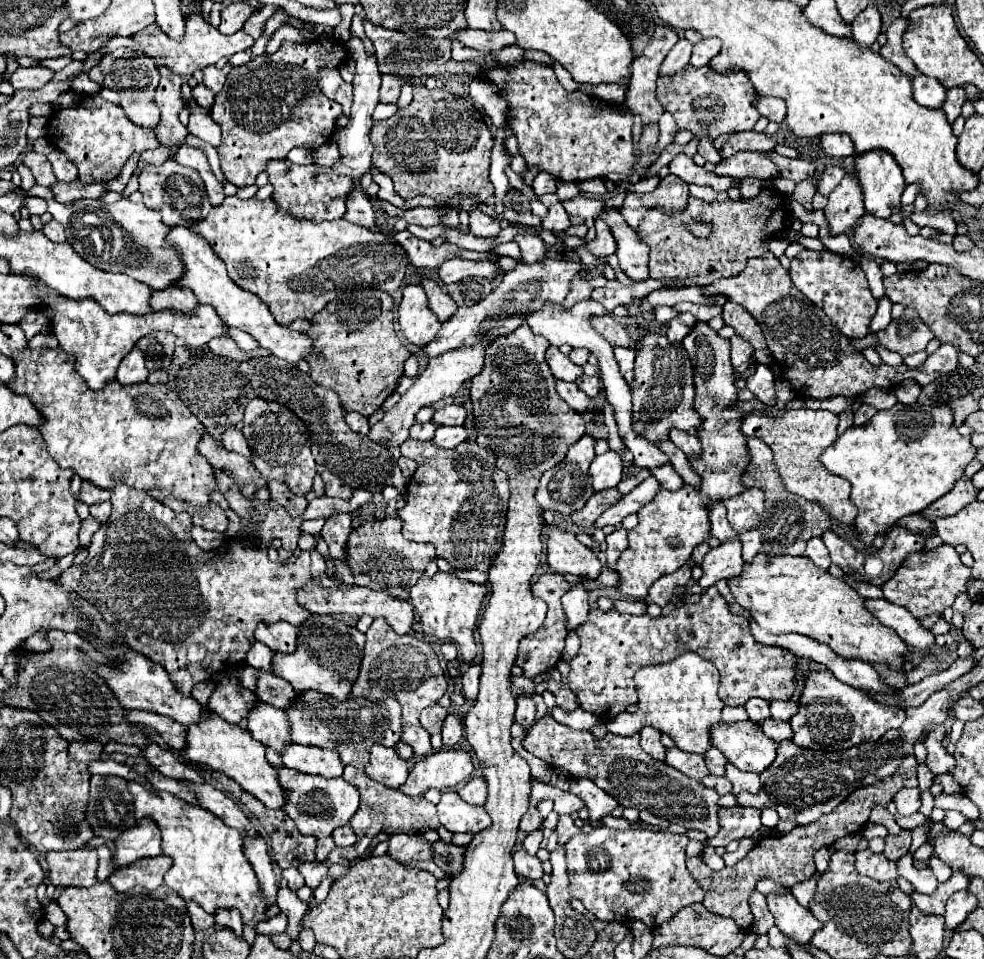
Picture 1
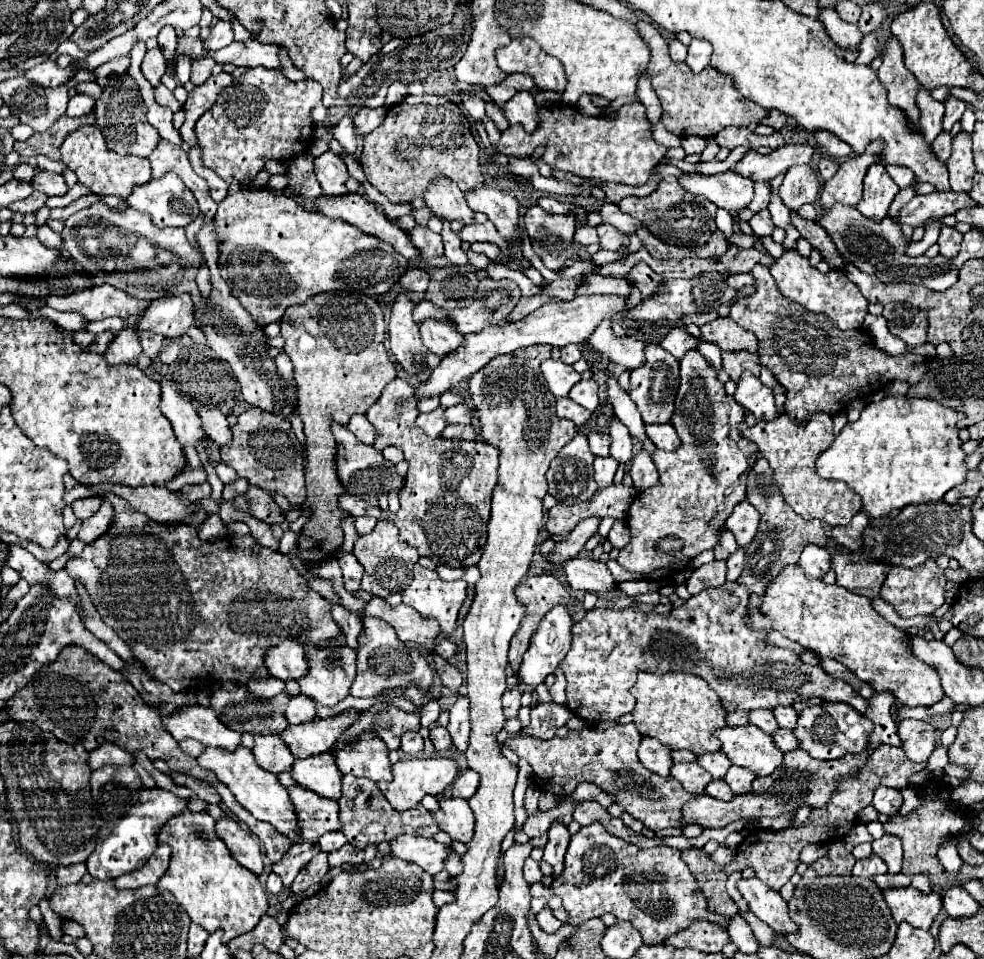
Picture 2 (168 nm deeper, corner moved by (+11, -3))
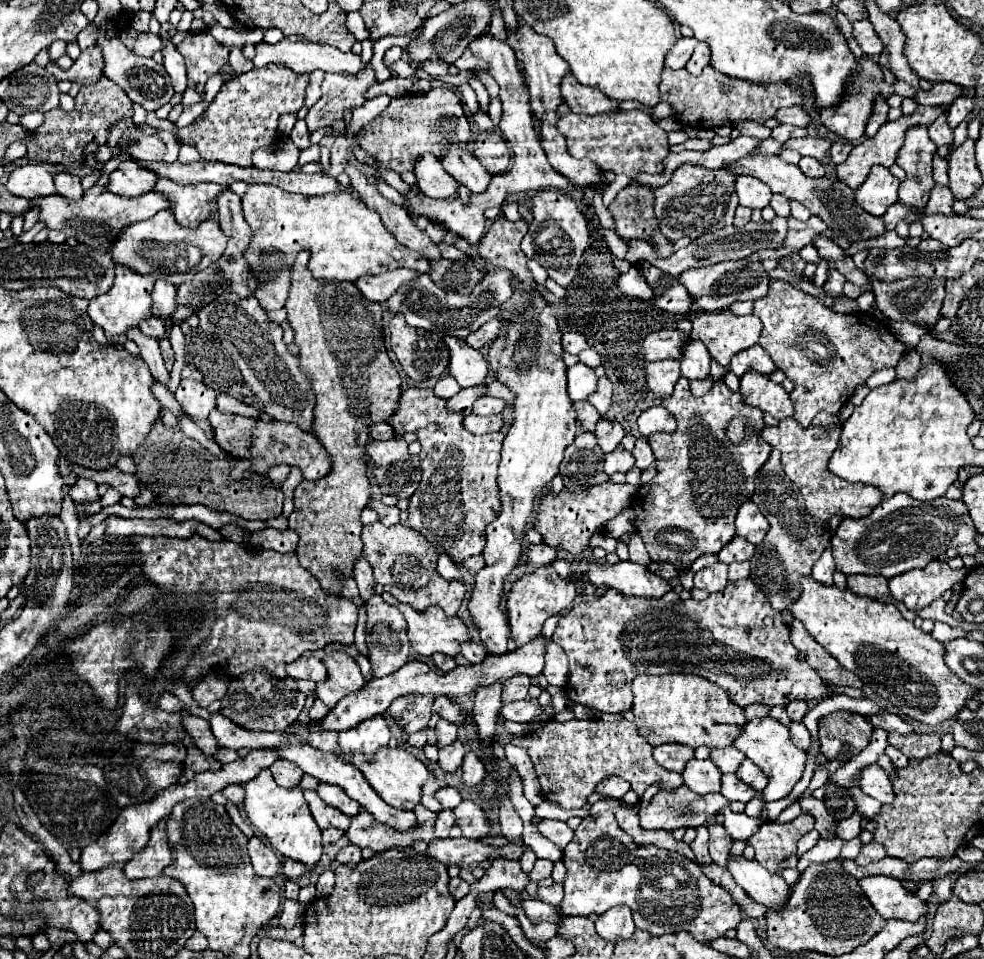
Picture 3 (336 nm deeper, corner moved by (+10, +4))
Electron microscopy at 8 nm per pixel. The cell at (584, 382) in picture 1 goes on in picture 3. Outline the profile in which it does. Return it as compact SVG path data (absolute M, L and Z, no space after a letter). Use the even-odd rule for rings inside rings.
M599 377L599 379L597 379L597 391L593 391L593 393L587 397L587 401L589 401L601 415L605 415L605 411L609 409L609 403L611 403L611 393L613 393L611 381L609 381L607 377Z

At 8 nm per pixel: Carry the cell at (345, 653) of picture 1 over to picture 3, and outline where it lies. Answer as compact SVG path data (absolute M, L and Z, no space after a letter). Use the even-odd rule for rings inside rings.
M331 651L323 659L327 667L327 679L317 683L317 699L321 699L329 709L337 705L337 701L365 685L365 679L359 671L357 661L345 651Z

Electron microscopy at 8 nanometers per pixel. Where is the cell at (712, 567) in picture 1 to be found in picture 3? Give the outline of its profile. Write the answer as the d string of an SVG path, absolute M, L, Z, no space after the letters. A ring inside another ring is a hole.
M717 561L715 565L697 571L693 583L695 583L697 589L705 589L705 591L709 591L709 593L723 591L725 585L727 585L727 565Z

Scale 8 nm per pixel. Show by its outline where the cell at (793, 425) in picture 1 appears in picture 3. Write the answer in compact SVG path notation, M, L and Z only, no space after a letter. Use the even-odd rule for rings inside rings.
M793 417L781 419L775 427L763 427L761 437L773 447L781 451L781 465L787 477L799 487L805 499L805 509L809 515L827 521L833 515L845 515L845 517L865 517L873 511L875 505L881 503L883 493L877 491L871 485L863 483L849 483L839 479L827 469L827 461L831 457L831 451L837 449L841 429L829 423L809 425L801 427Z

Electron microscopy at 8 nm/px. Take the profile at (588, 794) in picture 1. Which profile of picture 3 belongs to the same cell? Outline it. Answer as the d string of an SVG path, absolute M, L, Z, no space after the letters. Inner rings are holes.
M611 777L611 779L605 779L599 783L599 787L595 787L597 793L601 795L607 795L607 797L615 797L615 799L621 799L627 791L631 789L631 785L619 777Z

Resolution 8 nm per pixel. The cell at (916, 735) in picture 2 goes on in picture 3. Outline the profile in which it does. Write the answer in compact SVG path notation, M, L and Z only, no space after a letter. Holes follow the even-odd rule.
M879 713L879 715L871 715L867 717L871 721L873 727L879 727L879 729L885 729L885 731L895 731L899 735L915 735L915 727L911 723L907 723L903 717L895 715L895 713Z

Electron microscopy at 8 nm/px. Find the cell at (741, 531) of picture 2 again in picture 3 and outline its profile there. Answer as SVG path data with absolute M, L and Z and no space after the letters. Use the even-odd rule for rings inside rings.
M749 499L737 511L737 535L745 537L749 543L761 543L769 529L767 519L761 515L757 505Z

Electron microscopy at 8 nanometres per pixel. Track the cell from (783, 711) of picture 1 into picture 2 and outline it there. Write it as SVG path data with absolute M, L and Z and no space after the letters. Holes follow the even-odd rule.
M782 706L778 710L774 710L774 716L780 724L780 728L788 728L788 730L794 730L796 728L796 720L798 720L798 712L792 708L792 706Z

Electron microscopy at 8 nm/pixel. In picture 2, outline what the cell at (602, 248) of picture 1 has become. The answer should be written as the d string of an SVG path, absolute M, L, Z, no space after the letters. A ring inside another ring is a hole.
M608 224L598 226L598 236L600 236L600 246L606 250L624 250L624 248L628 248L628 242L630 242L628 234L624 234Z

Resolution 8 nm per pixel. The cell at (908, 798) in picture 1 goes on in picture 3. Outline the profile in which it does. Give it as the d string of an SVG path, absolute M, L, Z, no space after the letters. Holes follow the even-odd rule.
M873 763L873 765L863 769L859 787L861 787L861 791L865 795L877 799L879 803L893 803L895 801L893 785L891 785L889 777L885 775L885 771L877 763Z

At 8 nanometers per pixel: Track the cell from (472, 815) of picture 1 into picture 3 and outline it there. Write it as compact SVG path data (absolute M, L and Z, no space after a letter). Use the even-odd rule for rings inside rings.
M461 801L461 805L457 805L453 813L455 813L455 825L461 827L465 837L479 839L479 837L491 835L489 821L483 809L475 801Z

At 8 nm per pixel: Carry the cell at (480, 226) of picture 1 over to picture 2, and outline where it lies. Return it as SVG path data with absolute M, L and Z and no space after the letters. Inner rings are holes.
M438 174L432 180L430 188L424 192L424 202L434 214L442 214L450 222L452 220L458 220L462 224L474 222L474 212L470 212L470 208L466 206L462 190L442 174Z

